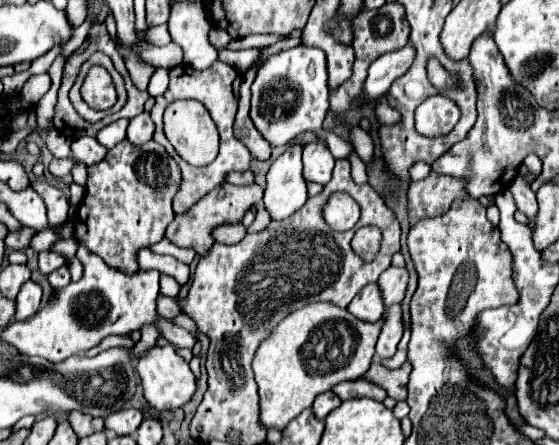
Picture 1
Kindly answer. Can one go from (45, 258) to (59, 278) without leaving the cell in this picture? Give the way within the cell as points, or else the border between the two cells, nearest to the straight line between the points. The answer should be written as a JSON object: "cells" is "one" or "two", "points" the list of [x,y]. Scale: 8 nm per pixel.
{"cells":"two","points":[[47,275],[51,274],[53,271],[57,270],[58,268],[61,268],[61,266],[66,264]]}

